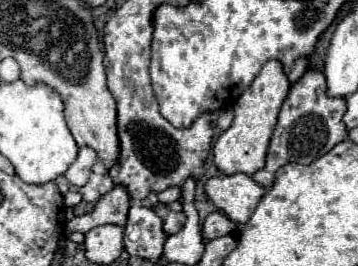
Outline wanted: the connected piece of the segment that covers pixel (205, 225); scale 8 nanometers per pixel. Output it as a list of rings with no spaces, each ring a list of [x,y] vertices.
[[[212,212],[202,222],[202,230],[200,230],[202,242],[206,244],[206,242],[210,242],[214,238],[220,238],[224,234],[232,234],[234,228],[236,228],[236,224],[230,222],[226,216],[222,216],[220,212]]]

